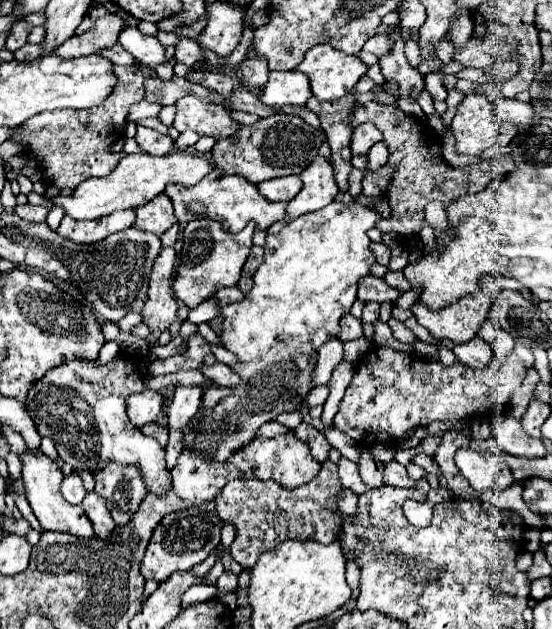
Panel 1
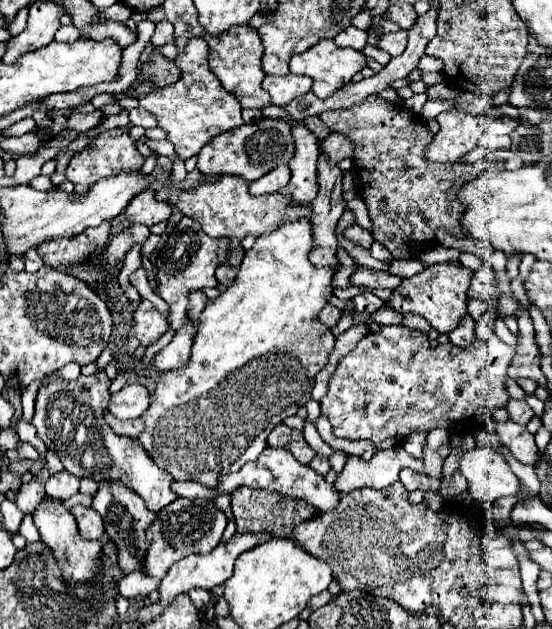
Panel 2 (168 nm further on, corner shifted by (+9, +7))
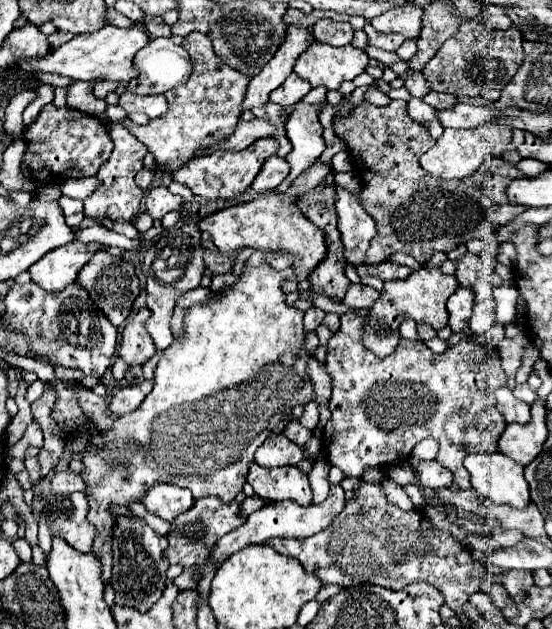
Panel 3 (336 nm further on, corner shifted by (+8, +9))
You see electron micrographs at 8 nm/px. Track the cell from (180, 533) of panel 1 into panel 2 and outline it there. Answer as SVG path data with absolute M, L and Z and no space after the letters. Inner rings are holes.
M179 498L177 502L161 510L161 514L157 514L157 524L149 528L151 546L149 554L145 556L145 566L147 566L145 570L149 570L149 576L163 578L177 560L187 558L191 554L205 554L213 550L213 546L221 542L225 526L227 526L227 516L223 510L215 506L213 500Z

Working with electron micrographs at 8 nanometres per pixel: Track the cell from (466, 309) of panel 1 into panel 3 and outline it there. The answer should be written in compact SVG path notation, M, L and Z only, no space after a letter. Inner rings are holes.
M438 266L432 268L420 268L412 272L404 280L390 280L384 284L384 292L370 308L370 320L364 330L364 346L370 348L376 356L388 356L392 352L390 344L386 344L386 334L392 334L398 330L400 322L406 318L414 318L416 322L426 322L434 330L440 330L448 326L448 312L446 312L446 300L456 292L458 280L456 276L444 274ZM382 334L382 342L380 342Z

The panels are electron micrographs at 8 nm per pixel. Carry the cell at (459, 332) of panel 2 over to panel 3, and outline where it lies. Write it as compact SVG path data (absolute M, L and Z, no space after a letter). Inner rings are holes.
M458 286L458 290L448 298L448 314L450 314L450 322L448 326L452 328L452 332L464 332L468 328L470 316L472 316L472 306L474 306L474 292L470 288L462 288Z

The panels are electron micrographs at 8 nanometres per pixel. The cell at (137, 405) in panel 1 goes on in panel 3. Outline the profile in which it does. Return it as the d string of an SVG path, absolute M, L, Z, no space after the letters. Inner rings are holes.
M144 380L140 384L130 384L130 386L122 386L116 390L116 394L110 400L110 410L116 416L124 416L128 412L134 412L144 398L150 394L152 390L152 380Z

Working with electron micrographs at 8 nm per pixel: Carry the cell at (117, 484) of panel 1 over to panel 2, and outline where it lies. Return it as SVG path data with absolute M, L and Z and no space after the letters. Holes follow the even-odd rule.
M101 482L99 492L93 496L93 510L101 514L103 524L105 524L105 534L117 546L117 562L119 562L121 572L123 574L141 572L147 576L145 554L147 554L149 542L147 542L145 532L157 520L157 514L147 510L145 502L131 490L125 490L121 482Z

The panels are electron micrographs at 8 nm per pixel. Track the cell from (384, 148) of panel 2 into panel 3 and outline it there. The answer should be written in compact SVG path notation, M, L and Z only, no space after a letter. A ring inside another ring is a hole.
M392 100L388 106L374 106L370 102L360 102L350 114L336 116L334 128L340 134L340 138L346 142L348 154L354 162L354 174L358 174L360 184L364 186L360 192L360 204L362 208L376 220L378 234L374 240L370 240L370 248L366 252L366 264L378 264L384 262L392 252L404 252L416 258L422 266L430 262L434 252L452 252L454 248L466 244L472 238L480 238L484 228L500 228L506 222L510 222L516 214L526 210L524 206L514 206L506 200L506 186L512 178L518 178L518 168L514 164L508 164L502 158L486 158L482 168L468 178L462 180L442 180L436 176L430 176L422 166L418 164L418 158L434 144L434 138L426 132L424 126L416 124L408 116L408 104L404 100Z

